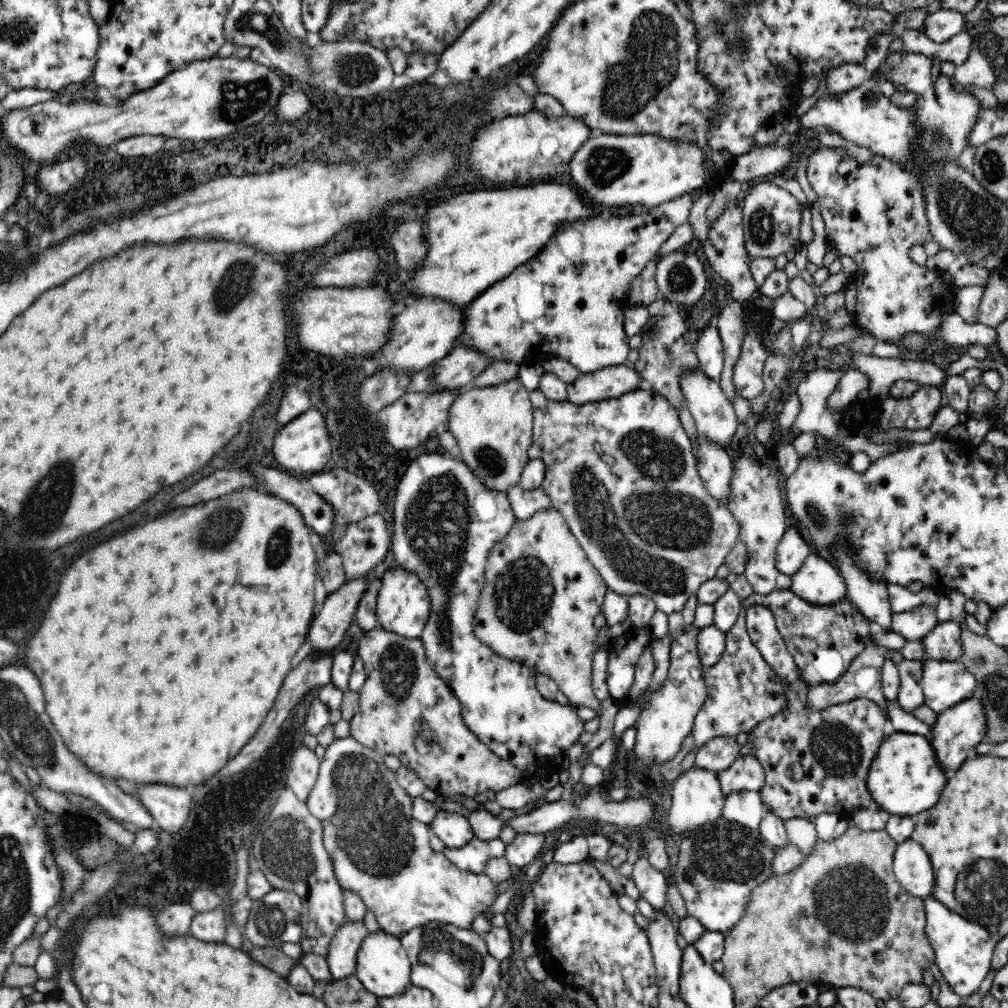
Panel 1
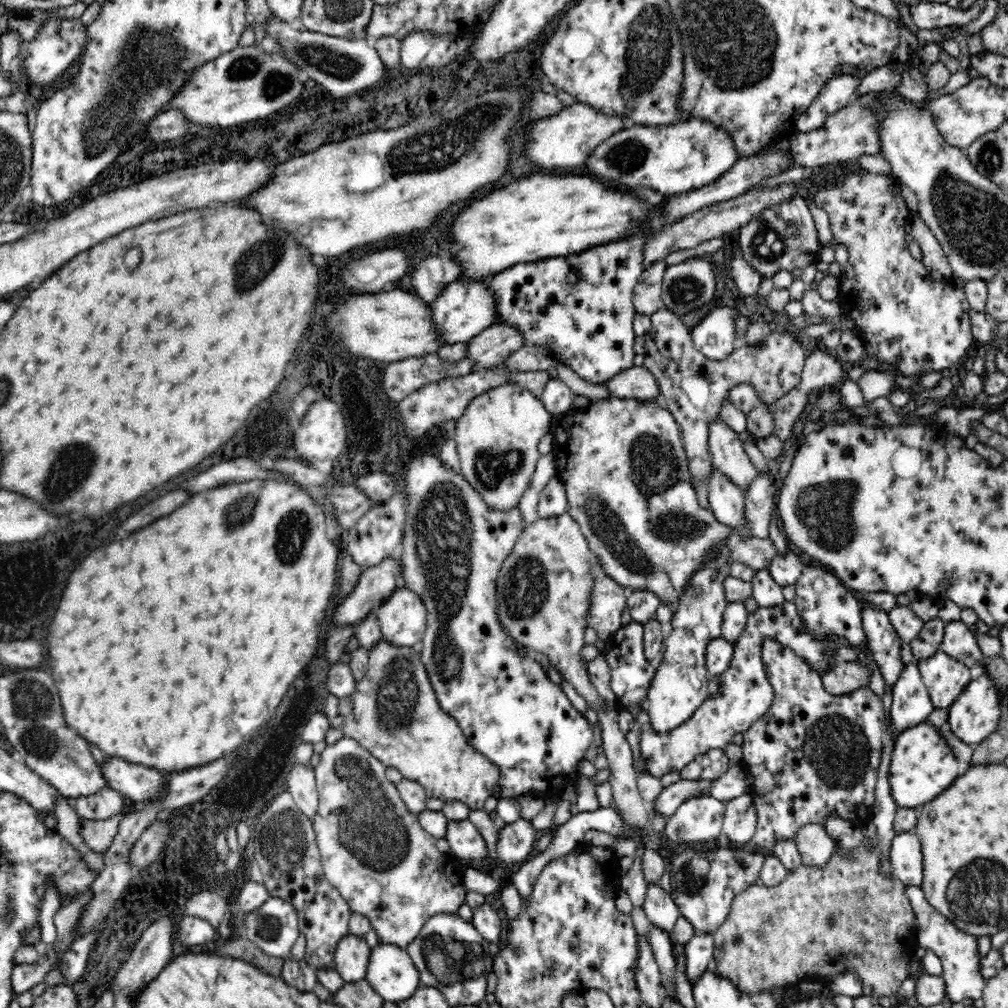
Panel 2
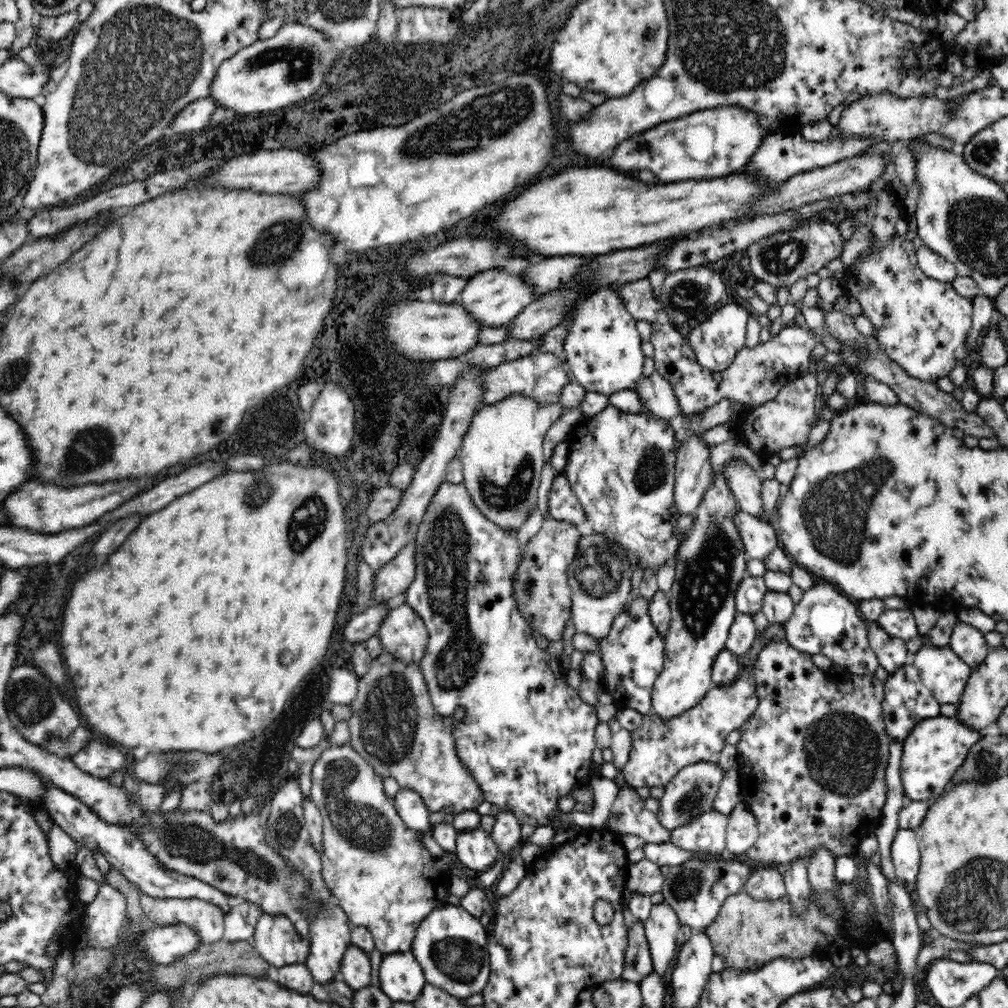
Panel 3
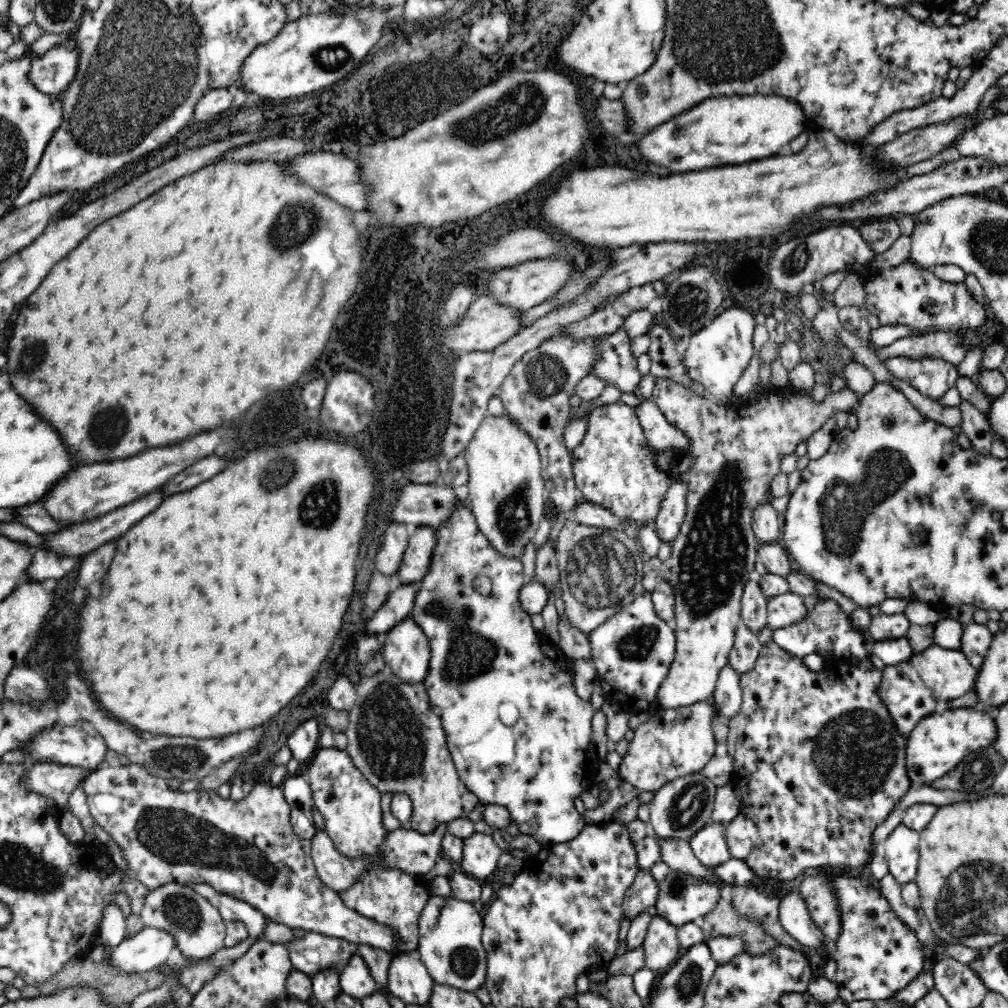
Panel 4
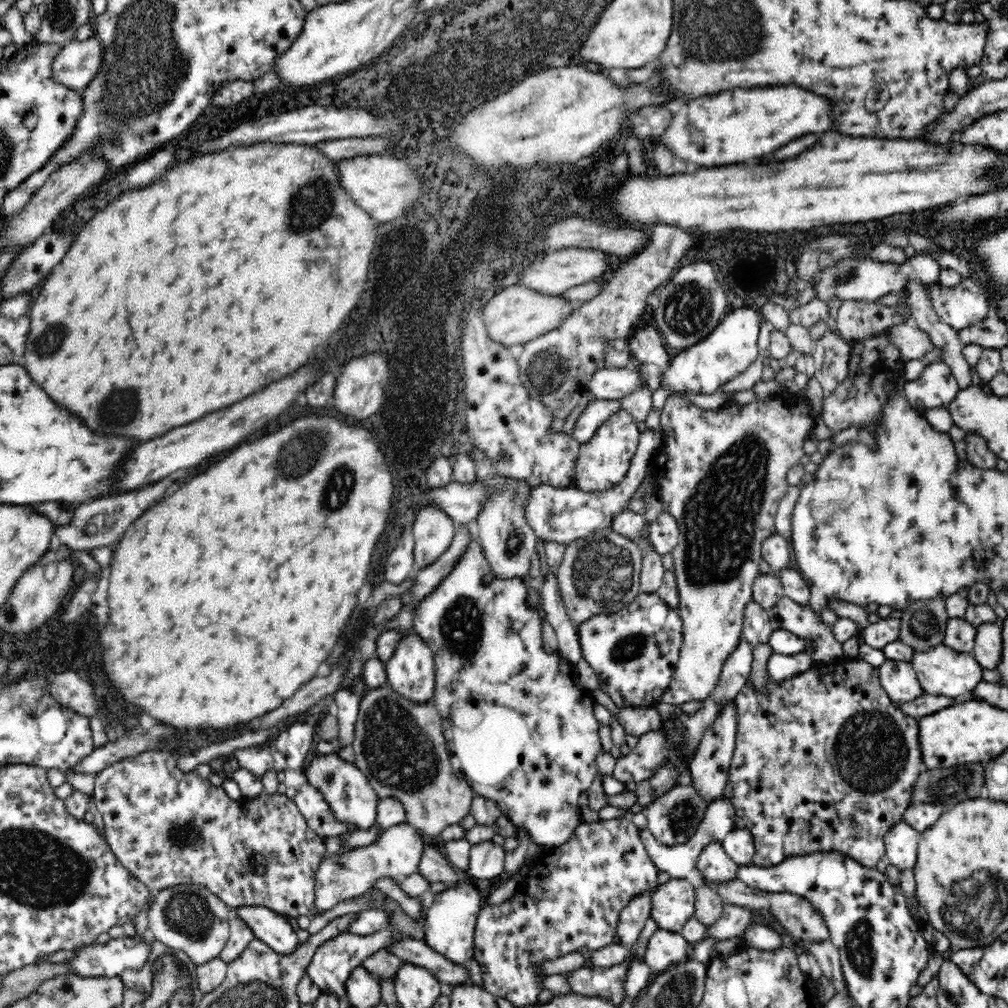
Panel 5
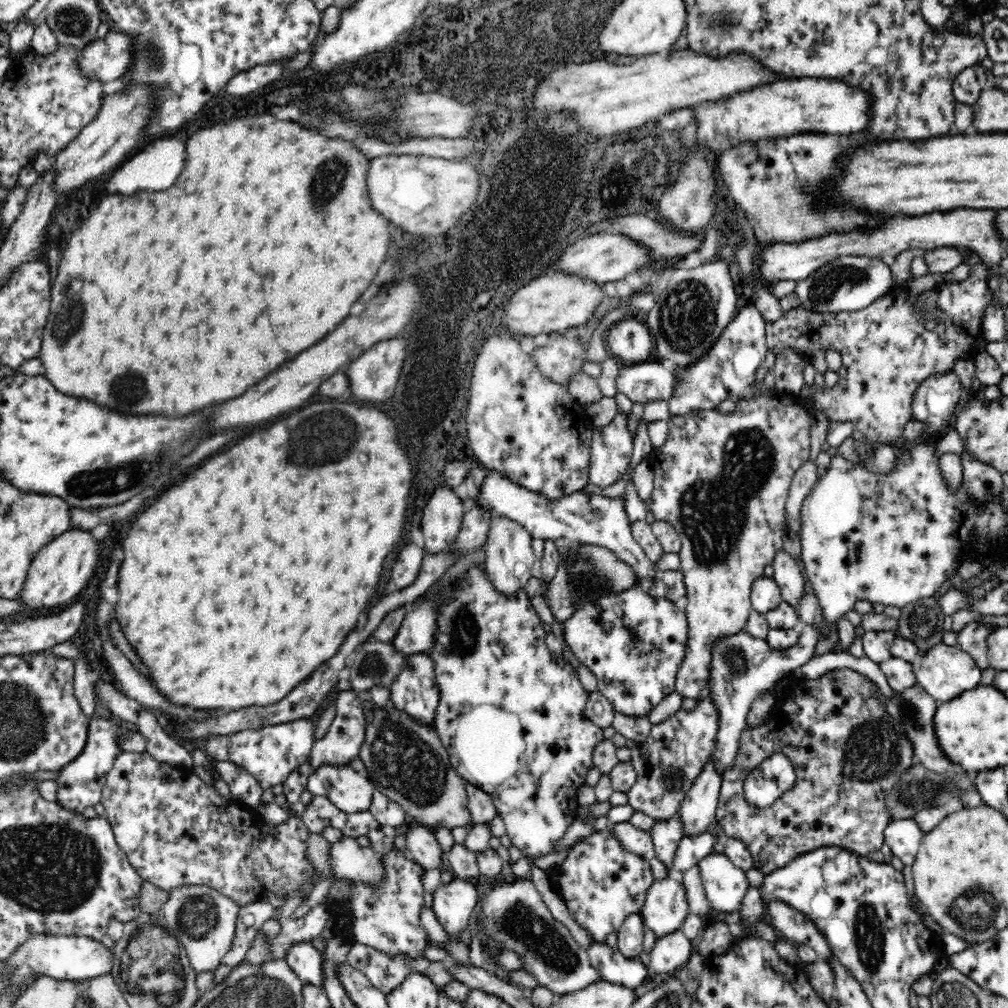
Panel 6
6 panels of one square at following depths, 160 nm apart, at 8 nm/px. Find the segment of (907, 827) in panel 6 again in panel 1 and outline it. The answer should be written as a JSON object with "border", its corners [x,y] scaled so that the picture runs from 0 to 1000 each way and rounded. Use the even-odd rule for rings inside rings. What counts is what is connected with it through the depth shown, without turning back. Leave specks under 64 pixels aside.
{"border":[[[903,831],[890,838],[886,864],[895,881],[907,890],[926,891],[929,868],[921,846]]]}

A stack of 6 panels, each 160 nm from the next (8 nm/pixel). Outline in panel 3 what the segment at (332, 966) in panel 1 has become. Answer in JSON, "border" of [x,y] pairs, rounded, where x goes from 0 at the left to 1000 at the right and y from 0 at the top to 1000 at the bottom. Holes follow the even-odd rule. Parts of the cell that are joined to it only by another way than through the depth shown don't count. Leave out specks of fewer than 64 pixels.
{"border":[[[351,937],[345,938],[337,954],[336,970],[350,983],[368,976],[369,957],[367,947]]]}

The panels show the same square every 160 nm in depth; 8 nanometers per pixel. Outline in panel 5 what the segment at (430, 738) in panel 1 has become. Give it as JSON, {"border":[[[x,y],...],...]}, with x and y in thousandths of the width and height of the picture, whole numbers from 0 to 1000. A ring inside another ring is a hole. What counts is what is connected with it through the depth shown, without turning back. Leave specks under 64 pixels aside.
{"border":[[[387,678],[375,683],[366,683],[357,692],[355,712],[351,718],[351,734],[348,735],[351,744],[351,758],[360,768],[377,792],[391,791],[399,795],[402,802],[403,816],[411,818],[426,834],[436,834],[440,821],[454,817],[466,809],[467,798],[471,791],[469,782],[462,775],[457,775],[449,766],[445,743],[441,735],[438,710],[429,696],[411,698],[410,694],[395,688]],[[419,698],[419,700],[417,700]],[[415,714],[421,722],[415,724]]]}

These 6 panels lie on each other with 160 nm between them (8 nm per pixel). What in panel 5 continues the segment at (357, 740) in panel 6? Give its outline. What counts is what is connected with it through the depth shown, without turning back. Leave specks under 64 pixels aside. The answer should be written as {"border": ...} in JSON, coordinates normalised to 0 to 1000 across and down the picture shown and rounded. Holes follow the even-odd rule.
{"border":[[[346,683],[334,684],[329,689],[335,701],[334,713],[337,726],[336,731],[331,736],[335,742],[348,738],[348,735],[351,734],[351,718],[353,718],[353,712],[355,712],[357,691]]]}

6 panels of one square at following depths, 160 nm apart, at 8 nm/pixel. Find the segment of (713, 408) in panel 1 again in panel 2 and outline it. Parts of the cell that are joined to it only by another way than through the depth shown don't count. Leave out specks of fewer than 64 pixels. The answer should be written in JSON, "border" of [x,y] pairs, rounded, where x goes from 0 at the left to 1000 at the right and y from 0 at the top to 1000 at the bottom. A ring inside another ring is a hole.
{"border":[[[710,409],[710,413],[702,421],[702,445],[704,445],[707,462],[714,468],[717,468],[728,480],[731,480],[736,487],[740,488],[743,484],[742,480],[752,472],[752,467],[750,467],[750,463],[742,455],[732,432],[729,427],[723,424],[721,419],[716,417],[715,411],[712,409]]]}

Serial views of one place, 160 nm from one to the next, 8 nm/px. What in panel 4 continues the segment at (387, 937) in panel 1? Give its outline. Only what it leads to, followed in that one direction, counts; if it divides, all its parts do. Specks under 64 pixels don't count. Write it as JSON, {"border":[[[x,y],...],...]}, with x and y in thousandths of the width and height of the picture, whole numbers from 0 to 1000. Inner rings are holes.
{"border":[[[413,942],[390,947],[384,972],[384,981],[391,988],[403,997],[414,998],[422,998],[426,994],[432,976]]]}

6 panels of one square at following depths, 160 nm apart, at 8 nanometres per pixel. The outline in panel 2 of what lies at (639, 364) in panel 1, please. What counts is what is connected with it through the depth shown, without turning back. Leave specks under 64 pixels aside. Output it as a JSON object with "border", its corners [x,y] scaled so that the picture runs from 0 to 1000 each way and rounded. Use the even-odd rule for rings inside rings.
{"border":[[[657,304],[644,314],[647,323],[640,333],[638,364],[649,372],[657,400],[674,421],[686,472],[700,477],[707,462],[702,445],[702,421],[713,409],[720,389],[734,379],[742,379],[750,386],[753,397],[763,402],[770,400],[794,379],[801,353],[786,330],[769,329],[761,332],[755,342],[734,343],[722,355],[707,358],[690,346],[686,327],[665,307]]]}

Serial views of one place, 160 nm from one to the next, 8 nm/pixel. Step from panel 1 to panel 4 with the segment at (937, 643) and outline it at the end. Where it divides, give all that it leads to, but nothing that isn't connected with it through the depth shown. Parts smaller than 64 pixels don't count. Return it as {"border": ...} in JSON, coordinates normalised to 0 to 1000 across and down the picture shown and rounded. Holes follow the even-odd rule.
{"border":[[[962,618],[955,621],[955,631],[951,645],[958,650],[958,654],[967,664],[971,664],[976,657],[978,647],[982,643],[985,631],[978,620]]]}

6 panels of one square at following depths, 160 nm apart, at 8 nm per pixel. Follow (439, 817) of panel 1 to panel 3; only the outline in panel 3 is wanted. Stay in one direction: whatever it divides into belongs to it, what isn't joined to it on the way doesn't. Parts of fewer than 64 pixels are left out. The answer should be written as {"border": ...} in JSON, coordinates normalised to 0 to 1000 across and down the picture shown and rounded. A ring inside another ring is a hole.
{"border":[[[476,821],[454,823],[450,845],[458,859],[472,864],[473,867],[487,861],[494,849],[487,827]]]}

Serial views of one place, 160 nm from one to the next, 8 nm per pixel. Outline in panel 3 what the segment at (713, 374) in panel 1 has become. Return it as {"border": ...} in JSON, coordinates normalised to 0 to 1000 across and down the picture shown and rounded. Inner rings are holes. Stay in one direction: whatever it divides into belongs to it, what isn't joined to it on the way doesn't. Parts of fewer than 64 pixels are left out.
{"border":[[[720,302],[710,307],[700,317],[686,325],[681,330],[684,342],[687,343],[691,358],[706,369],[714,369],[722,365],[722,361],[730,355],[730,349],[739,343],[740,319],[743,310],[732,302]]]}

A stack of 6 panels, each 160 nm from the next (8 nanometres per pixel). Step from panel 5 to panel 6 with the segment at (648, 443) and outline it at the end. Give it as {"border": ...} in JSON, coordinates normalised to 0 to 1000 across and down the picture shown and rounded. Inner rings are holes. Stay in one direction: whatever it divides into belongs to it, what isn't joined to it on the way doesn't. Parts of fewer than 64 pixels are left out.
{"border":[[[490,467],[480,472],[476,489],[472,493],[465,492],[464,497],[459,499],[462,504],[477,504],[477,506],[488,507],[489,511],[510,516],[522,524],[528,535],[550,538],[560,534],[565,539],[598,542],[611,549],[615,557],[621,557],[625,563],[629,563],[633,573],[644,571],[652,576],[655,570],[651,568],[651,560],[644,556],[625,529],[626,519],[621,508],[619,492],[605,494],[591,489],[580,489],[577,486],[563,490],[555,496],[547,496],[539,490],[524,487]]]}

